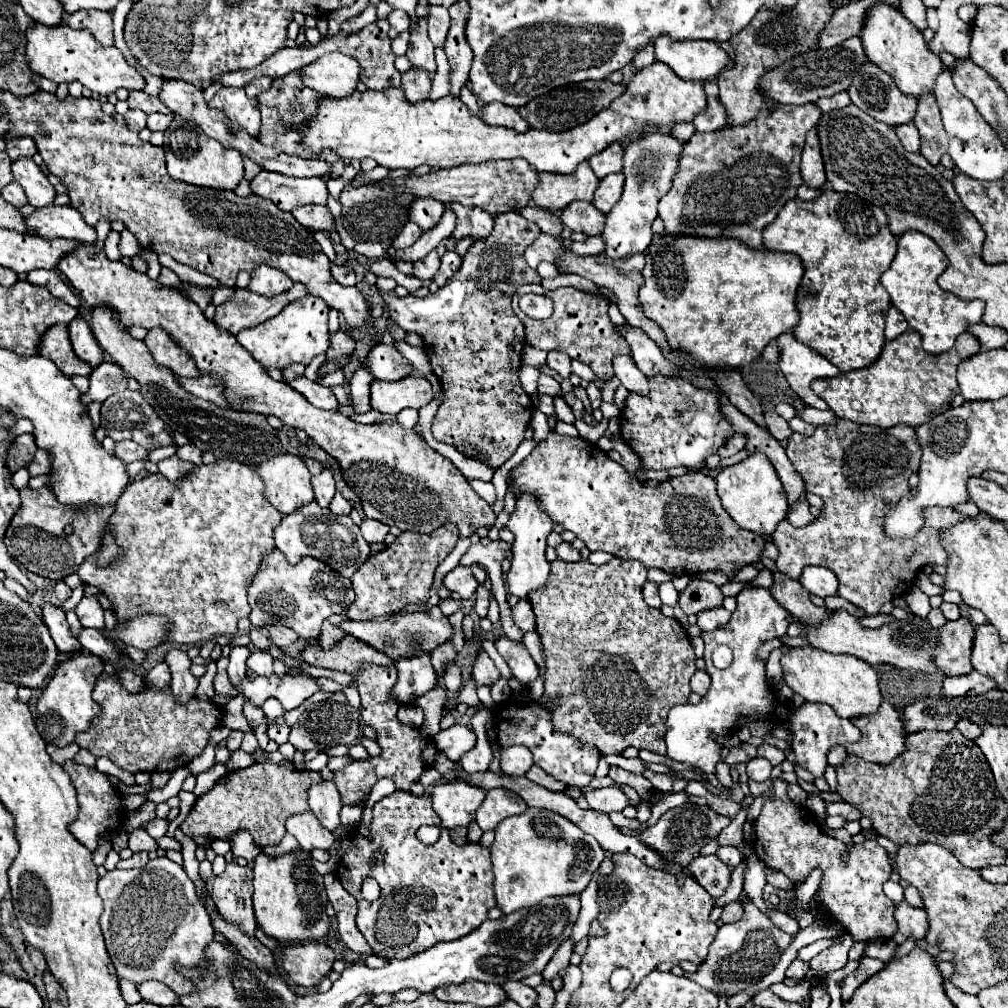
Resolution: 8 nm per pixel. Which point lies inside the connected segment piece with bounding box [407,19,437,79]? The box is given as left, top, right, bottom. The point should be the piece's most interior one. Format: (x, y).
(420, 51)

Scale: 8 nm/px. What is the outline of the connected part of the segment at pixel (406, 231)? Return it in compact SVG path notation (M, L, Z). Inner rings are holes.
M405 223L403 231L393 239L393 247L397 251L401 251L405 247L411 247L419 239L419 235L421 235L421 229L415 223Z

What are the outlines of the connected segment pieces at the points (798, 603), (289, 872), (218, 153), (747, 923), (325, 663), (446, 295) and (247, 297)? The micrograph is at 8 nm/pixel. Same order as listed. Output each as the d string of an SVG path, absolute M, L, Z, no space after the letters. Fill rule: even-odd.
M779 571L773 573L773 585L769 591L781 607L785 607L791 615L795 615L797 619L801 619L805 623L815 625L815 623L823 621L827 615L831 615L829 609L815 607L809 601L809 593L803 591L803 585L799 581L789 579L787 575L783 575Z
M293 851L279 857L261 853L253 867L253 909L261 929L279 941L317 941L329 931L329 917L325 913L327 893L323 877L311 865L307 851Z
M173 127L165 131L165 153L167 153L167 171L171 179L183 181L197 187L211 187L221 191L235 191L243 179L243 157L239 151L225 151L219 141L207 137L197 127Z
M749 903L745 905L745 913L741 921L719 927L707 963L703 963L703 967L699 967L697 973L687 973L687 977L699 983L701 987L731 997L741 989L753 987L761 977L765 977L771 971L771 967L779 963L779 957L787 949L791 939L793 939L791 935L777 929L763 911L759 911L753 903Z
M345 635L329 651L323 651L319 645L307 645L301 651L301 659L313 667L337 669L349 675L355 675L355 671L359 671L359 663L367 661L375 665L391 665L391 659L387 659L387 655L375 651L373 647L367 647L367 643L351 635Z
M503 213L495 219L493 233L479 243L473 243L463 257L461 269L441 287L437 293L429 293L427 297L397 297L395 291L379 291L383 297L389 317L399 323L405 331L415 331L425 341L425 353L431 357L433 373L439 377L441 387L445 391L445 401L437 409L433 419L433 437L441 443L449 443L455 449L459 447L479 447L495 467L501 467L523 441L523 433L529 427L533 417L533 401L521 389L519 383L519 367L525 347L525 327L517 319L511 309L511 297L519 285L525 283L541 283L537 271L527 267L523 259L523 251L541 235L541 229L521 217L521 213Z
M297 283L291 287L291 291L287 291L287 295L277 295L275 299L255 295L249 289L235 289L235 295L215 309L213 323L231 335L237 335L243 329L255 327L279 315L285 305L303 295L307 295L307 291L303 291L303 287Z

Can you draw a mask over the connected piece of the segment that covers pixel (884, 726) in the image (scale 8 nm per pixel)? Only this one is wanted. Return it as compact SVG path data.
M887 699L881 701L877 713L855 717L851 723L861 731L861 739L857 743L847 743L847 753L873 763L889 763L905 747L903 723Z

